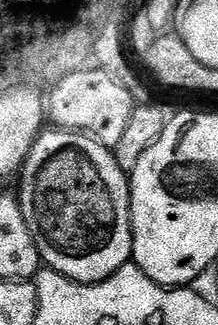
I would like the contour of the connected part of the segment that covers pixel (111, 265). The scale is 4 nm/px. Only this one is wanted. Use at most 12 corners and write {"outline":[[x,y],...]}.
{"outline":[[45,129],[19,178],[47,269],[132,262],[130,178],[83,132]]}

